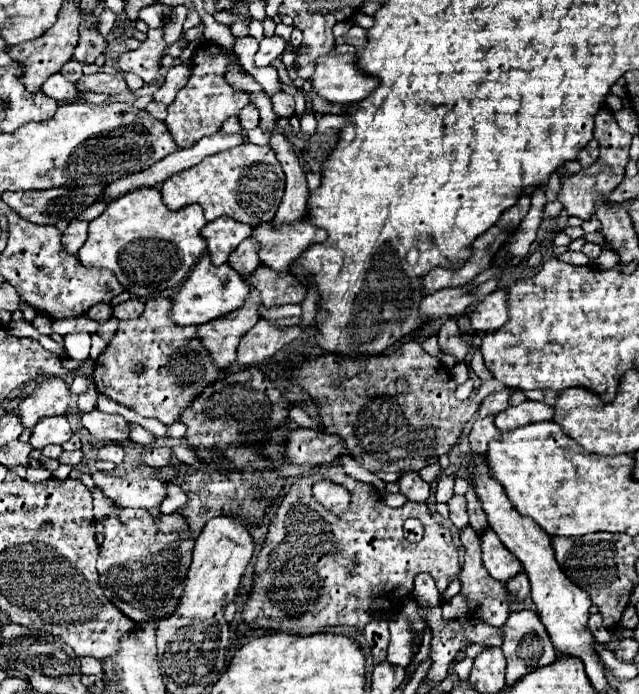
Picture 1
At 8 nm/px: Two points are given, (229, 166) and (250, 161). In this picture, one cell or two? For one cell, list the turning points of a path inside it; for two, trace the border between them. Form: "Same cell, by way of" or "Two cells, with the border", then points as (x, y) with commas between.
Same cell, by way of (239, 162)

